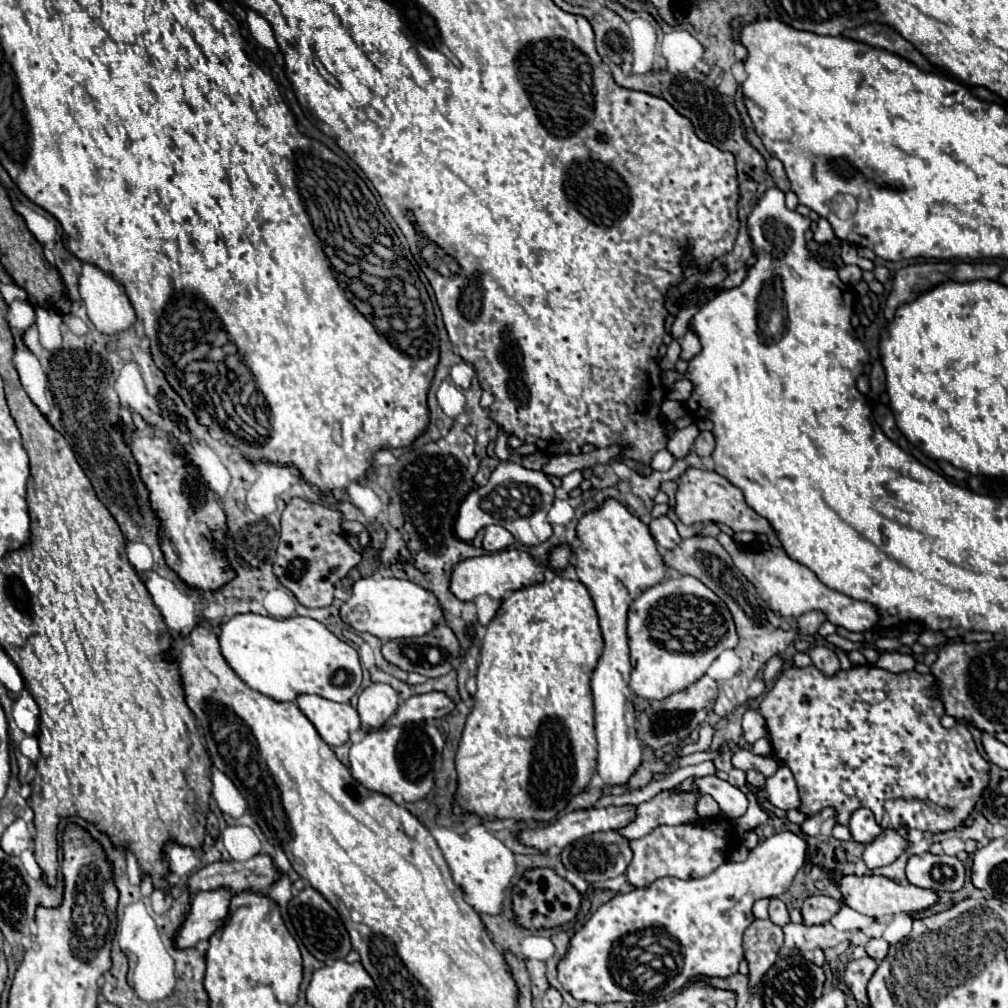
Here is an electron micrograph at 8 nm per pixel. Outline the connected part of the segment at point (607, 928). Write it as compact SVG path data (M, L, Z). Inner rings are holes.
M790 831L776 833L750 851L746 861L726 861L714 873L702 879L662 877L648 887L632 889L630 893L616 895L572 935L566 955L558 963L558 981L576 1001L602 1003L634 1003L648 1005L672 997L682 991L686 983L702 977L732 977L738 973L738 963L744 959L742 933L756 919L752 905L762 897L782 895L796 871L804 865L806 841Z

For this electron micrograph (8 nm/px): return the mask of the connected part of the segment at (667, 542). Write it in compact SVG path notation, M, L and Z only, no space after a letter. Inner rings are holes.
M658 517L650 521L650 533L654 537L654 541L658 543L658 547L662 549L674 549L680 543L680 535L674 527L674 523L668 517Z

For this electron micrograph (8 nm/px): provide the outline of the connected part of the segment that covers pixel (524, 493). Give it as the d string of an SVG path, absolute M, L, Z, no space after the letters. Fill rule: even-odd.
M504 461L492 471L484 487L470 491L462 501L454 525L456 537L462 541L472 541L480 529L488 525L502 525L516 537L516 541L524 543L526 547L540 545L552 535L552 527L546 519L552 501L554 501L554 485L542 471L532 471L522 467L520 463Z

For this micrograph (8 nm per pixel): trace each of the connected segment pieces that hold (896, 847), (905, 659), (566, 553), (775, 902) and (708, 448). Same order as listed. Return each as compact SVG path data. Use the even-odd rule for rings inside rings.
M886 829L886 831L882 831L882 835L878 839L874 839L872 843L866 845L862 861L866 863L868 869L878 869L878 867L890 865L904 853L906 845L908 845L908 835L904 829L898 829L898 831Z
M898 651L882 652L878 661L874 663L874 667L878 669L886 669L890 673L904 673L904 671L912 671L916 665L916 661L912 659L912 655L902 655Z
M560 545L560 547L552 549L550 567L552 569L566 569L570 565L570 555L572 555L572 549L568 545Z
M770 899L768 913L770 913L770 921L772 921L772 923L776 923L778 927L784 927L784 925L788 925L788 923L790 923L788 909L786 909L786 905L784 905L780 899Z
M702 431L702 433L698 435L698 439L694 441L694 451L696 451L700 457L712 455L712 451L714 451L714 437L712 437L710 431Z

